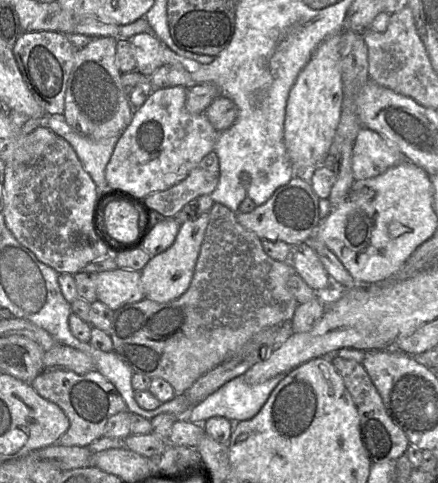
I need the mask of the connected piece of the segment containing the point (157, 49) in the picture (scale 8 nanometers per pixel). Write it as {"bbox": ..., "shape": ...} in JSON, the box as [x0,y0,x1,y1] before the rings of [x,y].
{"bbox":[129,33,165,76],"shape":[[[141,33],[129,40],[135,52],[138,72],[149,76],[165,64],[165,45],[157,36],[150,33]]]}

